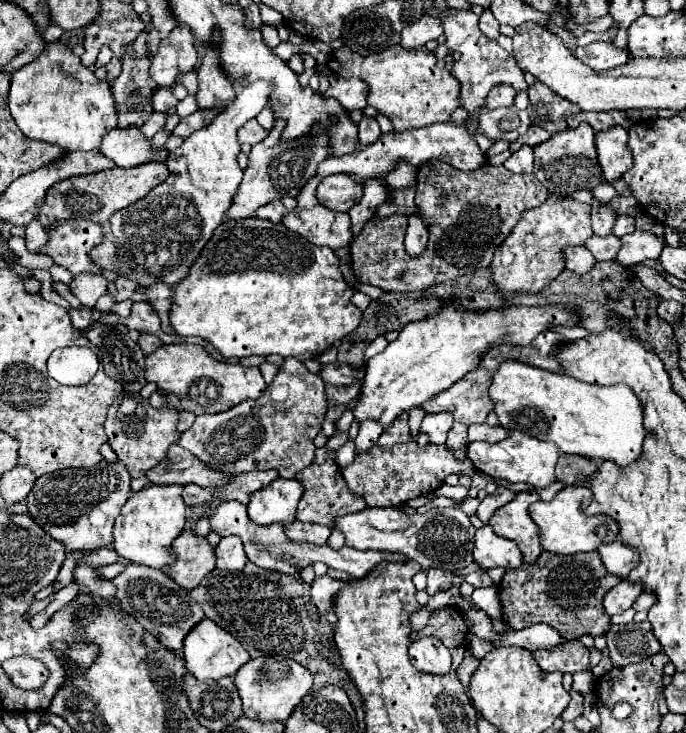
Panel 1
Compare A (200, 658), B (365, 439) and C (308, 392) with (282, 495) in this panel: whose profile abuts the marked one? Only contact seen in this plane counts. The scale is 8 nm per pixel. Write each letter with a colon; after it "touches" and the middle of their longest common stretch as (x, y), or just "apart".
A: apart
B: apart
C: touches (286, 478)

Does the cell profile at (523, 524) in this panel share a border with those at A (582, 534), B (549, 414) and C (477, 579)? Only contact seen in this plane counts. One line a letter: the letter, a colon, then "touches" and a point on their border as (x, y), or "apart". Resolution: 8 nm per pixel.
A: touches (536, 524)
B: apart
C: apart

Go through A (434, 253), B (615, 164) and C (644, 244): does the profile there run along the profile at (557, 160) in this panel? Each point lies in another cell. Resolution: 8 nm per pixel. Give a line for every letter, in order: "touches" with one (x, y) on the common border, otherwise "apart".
A: touches (541, 183)
B: touches (597, 157)
C: apart

